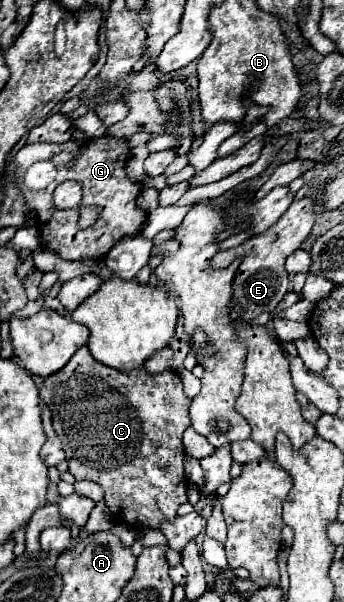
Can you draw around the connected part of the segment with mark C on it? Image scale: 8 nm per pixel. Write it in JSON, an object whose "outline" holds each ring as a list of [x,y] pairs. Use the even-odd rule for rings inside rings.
{"outline":[[[82,346],[62,370],[44,380],[40,398],[52,410],[54,430],[58,432],[66,460],[70,462],[68,470],[76,476],[76,480],[90,480],[102,486],[106,504],[116,522],[126,522],[132,528],[158,528],[162,522],[176,516],[180,504],[188,502],[182,434],[190,426],[188,408],[192,400],[184,396],[182,380],[176,372],[168,370],[150,374],[146,368],[120,372],[94,360],[90,350]]]}

